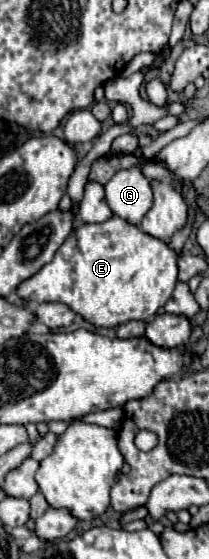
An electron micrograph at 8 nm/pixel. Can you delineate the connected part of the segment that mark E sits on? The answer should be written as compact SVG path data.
M112 216L102 224L80 224L78 228L74 228L72 234L64 240L64 244L54 254L54 260L42 266L34 276L20 282L16 294L22 300L28 298L38 304L64 302L94 326L116 328L130 320L148 322L152 316L156 316L158 308L162 308L172 296L176 280L178 280L178 252L172 250L164 240L158 240L142 232L138 226L118 216Z

